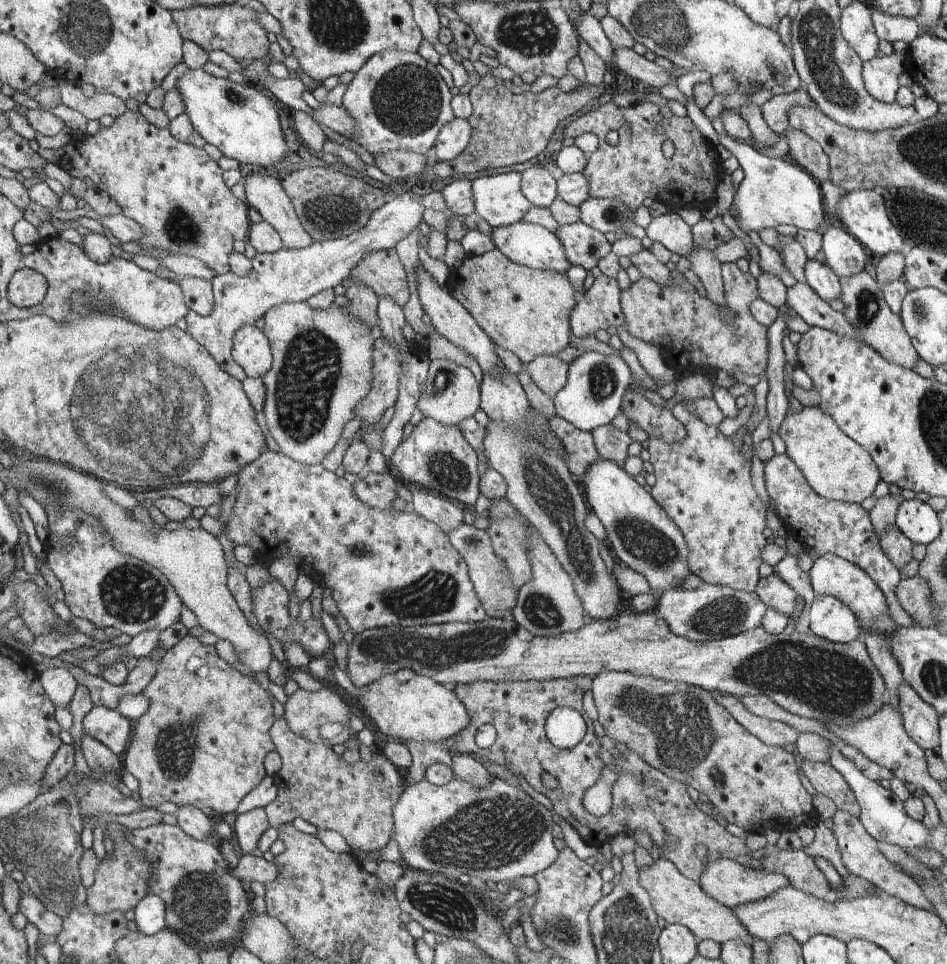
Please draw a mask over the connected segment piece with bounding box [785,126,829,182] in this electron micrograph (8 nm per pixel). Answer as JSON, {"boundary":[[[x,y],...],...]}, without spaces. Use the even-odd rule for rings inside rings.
{"boundary":[[[794,127],[785,130],[788,152],[792,160],[800,165],[817,182],[829,179],[829,158],[822,147],[808,134]]]}

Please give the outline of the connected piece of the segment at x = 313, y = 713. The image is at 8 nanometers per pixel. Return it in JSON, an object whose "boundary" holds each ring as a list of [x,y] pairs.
{"boundary":[[[326,685],[318,691],[298,689],[290,697],[283,708],[283,716],[289,723],[290,730],[302,738],[309,738],[312,742],[346,744],[353,735],[350,728],[350,708],[344,703],[338,693],[330,690]]]}

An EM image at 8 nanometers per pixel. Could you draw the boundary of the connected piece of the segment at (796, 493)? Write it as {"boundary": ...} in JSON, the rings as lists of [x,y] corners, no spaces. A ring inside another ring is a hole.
{"boundary":[[[787,453],[775,454],[765,463],[765,486],[769,497],[776,503],[776,517],[796,536],[805,548],[813,548],[817,556],[837,554],[866,571],[884,593],[889,615],[902,626],[918,625],[900,604],[896,587],[902,580],[899,570],[881,549],[881,542],[874,532],[870,515],[861,503],[834,501],[816,494],[807,483],[797,463]]]}

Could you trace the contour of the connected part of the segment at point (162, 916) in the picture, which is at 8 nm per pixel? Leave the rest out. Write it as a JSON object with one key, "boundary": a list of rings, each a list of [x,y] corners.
{"boundary":[[[146,895],[134,908],[134,916],[138,931],[152,936],[167,927],[167,906],[156,895]]]}

